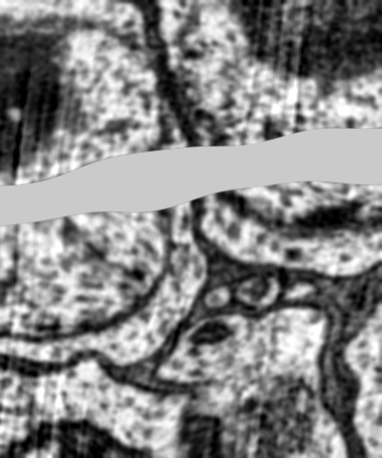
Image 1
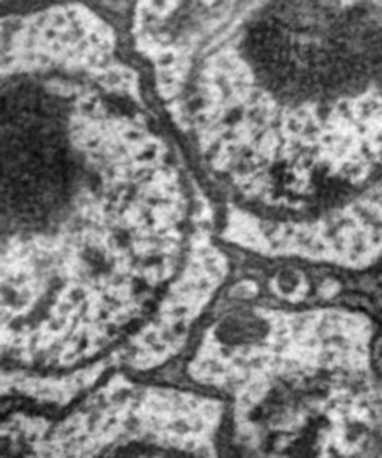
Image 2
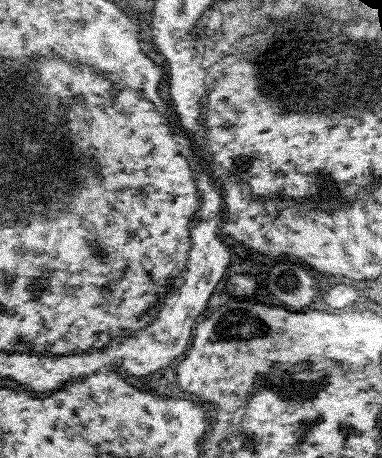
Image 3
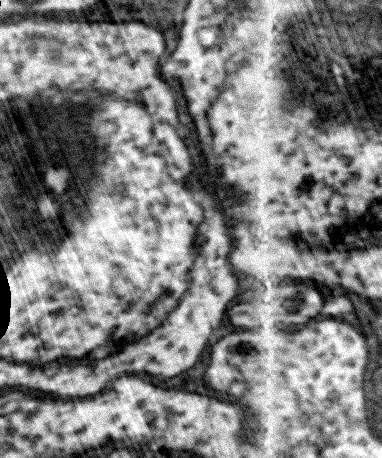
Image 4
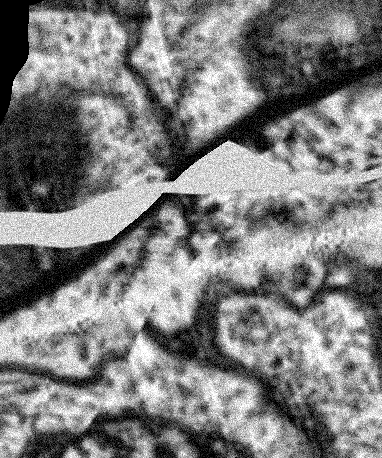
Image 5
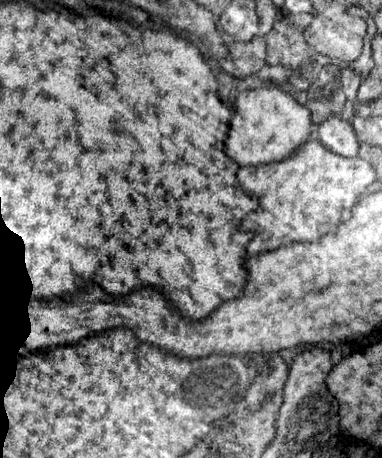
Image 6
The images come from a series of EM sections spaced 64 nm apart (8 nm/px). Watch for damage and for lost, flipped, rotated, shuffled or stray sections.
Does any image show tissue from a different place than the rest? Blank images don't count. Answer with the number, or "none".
6

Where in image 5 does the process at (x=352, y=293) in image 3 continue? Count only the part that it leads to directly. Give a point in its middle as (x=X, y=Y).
(x=338, y=279)

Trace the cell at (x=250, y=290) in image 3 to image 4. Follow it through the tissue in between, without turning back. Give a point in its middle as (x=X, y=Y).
(x=246, y=315)

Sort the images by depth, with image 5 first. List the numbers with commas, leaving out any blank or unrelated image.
5, 4, 1, 2, 3

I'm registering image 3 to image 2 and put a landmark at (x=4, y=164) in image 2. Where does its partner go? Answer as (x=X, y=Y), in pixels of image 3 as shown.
(x=7, y=156)

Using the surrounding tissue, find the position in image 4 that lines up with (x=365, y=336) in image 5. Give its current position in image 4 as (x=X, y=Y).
(x=353, y=368)

